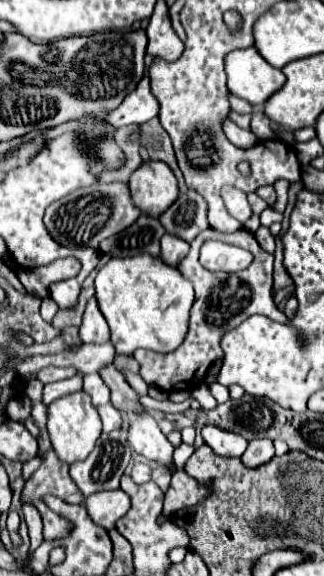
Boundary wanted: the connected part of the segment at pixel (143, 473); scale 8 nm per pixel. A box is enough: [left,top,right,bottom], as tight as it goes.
[132,464,152,484]

